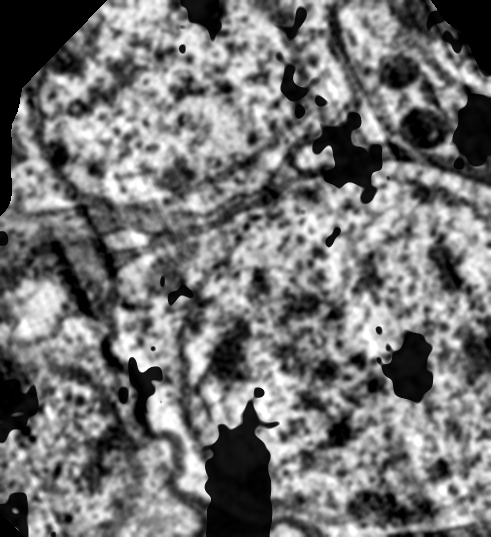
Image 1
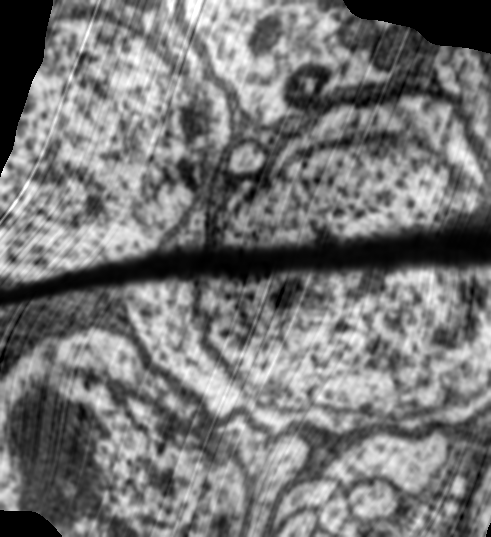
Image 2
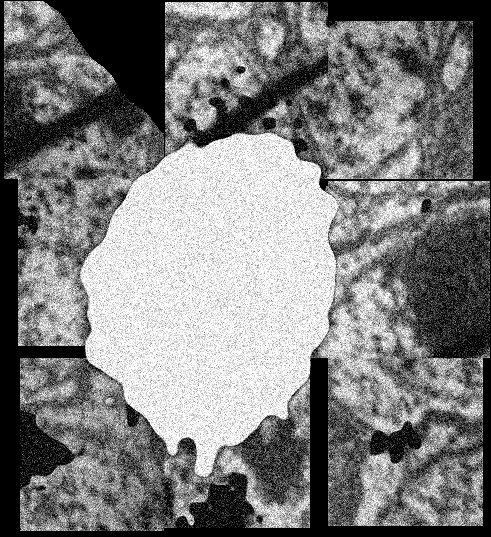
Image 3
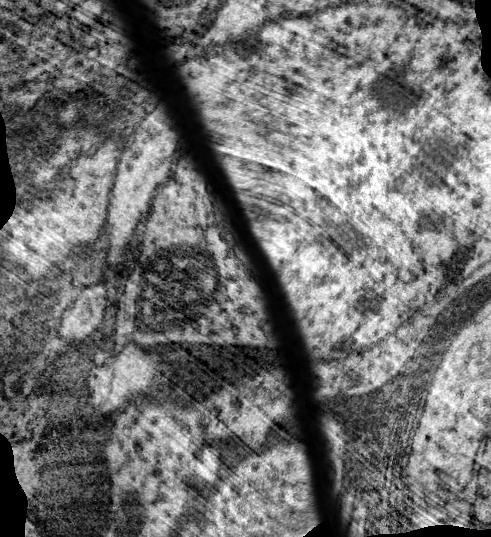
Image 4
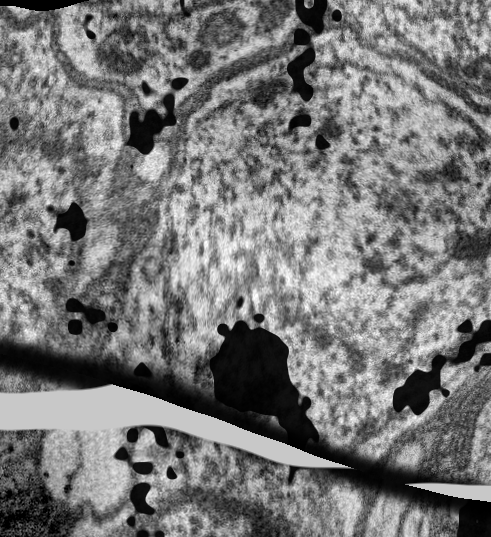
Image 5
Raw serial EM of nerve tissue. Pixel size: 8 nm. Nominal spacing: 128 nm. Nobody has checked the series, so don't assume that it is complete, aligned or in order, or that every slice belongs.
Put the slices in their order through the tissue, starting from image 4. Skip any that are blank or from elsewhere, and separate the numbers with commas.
4, 5, 1, 2, 3

